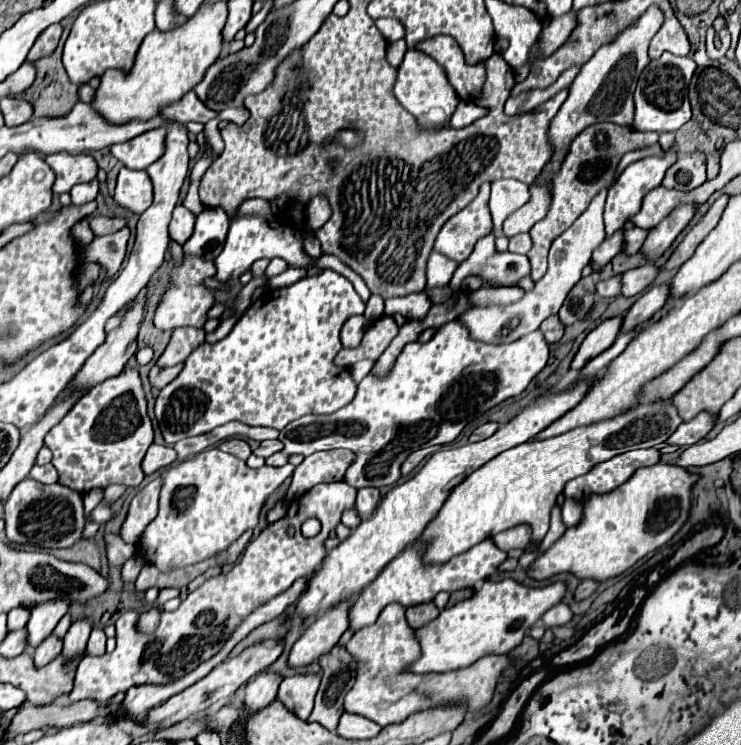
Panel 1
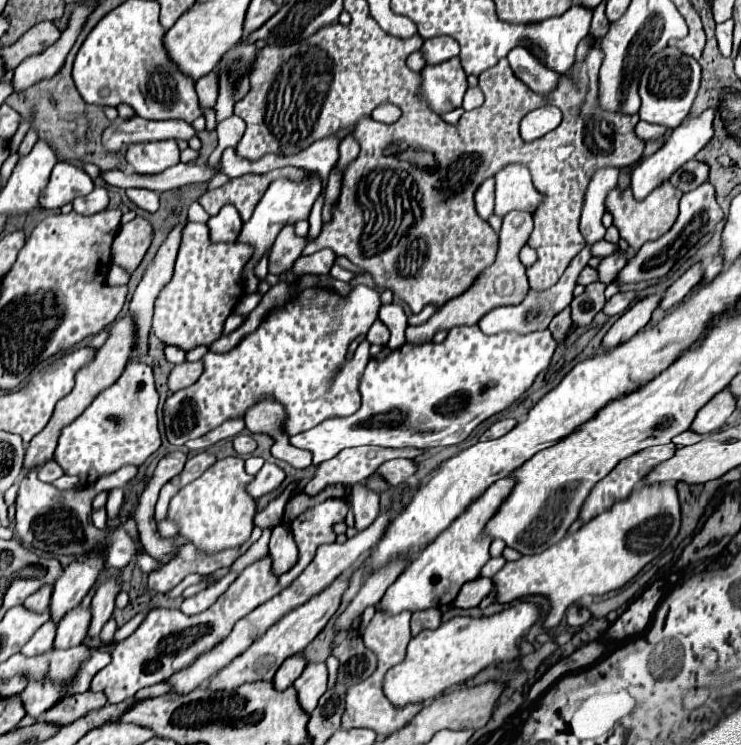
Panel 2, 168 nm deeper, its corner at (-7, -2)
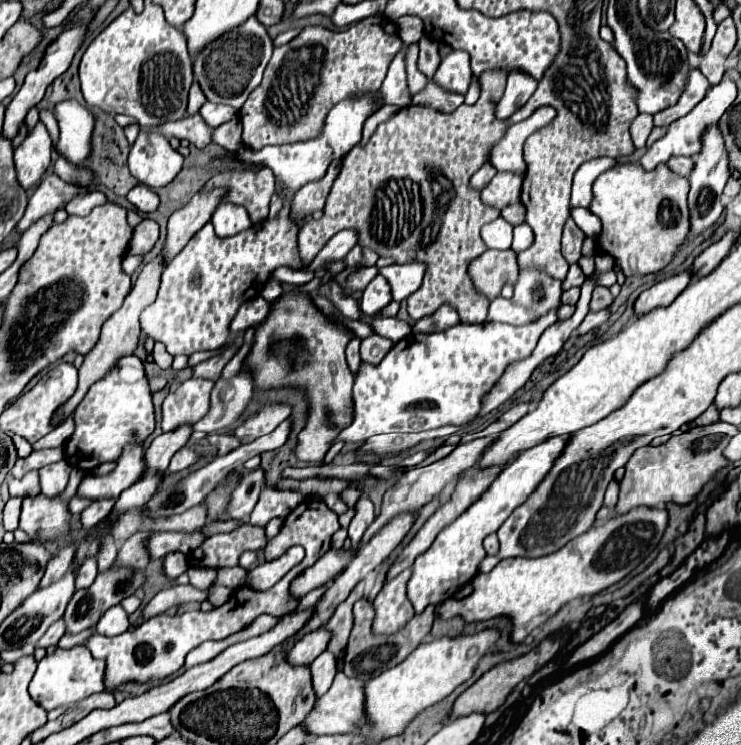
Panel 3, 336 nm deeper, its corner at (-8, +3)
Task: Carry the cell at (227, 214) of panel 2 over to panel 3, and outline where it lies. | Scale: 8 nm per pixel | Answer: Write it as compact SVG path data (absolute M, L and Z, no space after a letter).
M218 204L214 214L212 214L212 220L214 224L214 230L218 236L234 236L236 232L242 232L242 230L248 230L252 226L250 218L248 218L248 212L238 206L238 204Z

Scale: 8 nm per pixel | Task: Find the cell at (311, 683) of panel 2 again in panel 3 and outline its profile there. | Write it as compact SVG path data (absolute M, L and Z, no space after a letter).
M322 652L312 664L310 664L310 672L312 672L312 686L316 696L320 698L322 694L328 692L334 674L336 674L336 656L330 652Z

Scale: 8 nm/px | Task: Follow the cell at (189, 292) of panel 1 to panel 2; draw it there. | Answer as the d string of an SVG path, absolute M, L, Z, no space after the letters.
M187 223L183 229L183 239L175 263L175 273L173 279L163 287L159 297L155 299L155 309L153 309L153 323L151 329L153 333L165 343L165 345L175 345L181 347L183 351L189 351L199 345L211 345L223 335L223 325L225 319L233 313L235 305L243 297L243 267L249 263L253 255L253 247L245 243L213 243L209 239L209 227L205 223Z

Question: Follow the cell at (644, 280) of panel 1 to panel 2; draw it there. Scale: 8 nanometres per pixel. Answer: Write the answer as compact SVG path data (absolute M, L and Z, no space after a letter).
M617 293L617 295L613 295L609 301L607 301L607 305L603 307L603 313L607 315L607 317L613 317L613 315L619 315L619 313L623 313L629 305L631 305L631 301L633 301L633 295L635 293Z

